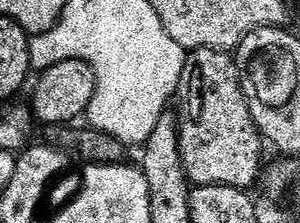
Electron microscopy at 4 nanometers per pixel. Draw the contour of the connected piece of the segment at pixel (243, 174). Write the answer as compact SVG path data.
M197 49L188 56L187 66L183 68L183 79L179 82L179 91L177 94L178 100L183 100L183 113L187 118L182 118L179 126L181 136L181 144L183 146L183 166L187 169L187 180L192 186L198 187L201 185L220 185L221 187L233 187L244 191L250 190L251 184L260 177L264 172L263 169L263 145L265 146L264 138L261 136L258 124L254 119L254 113L247 102L247 96L243 90L243 74L241 66L234 56L225 49Z

